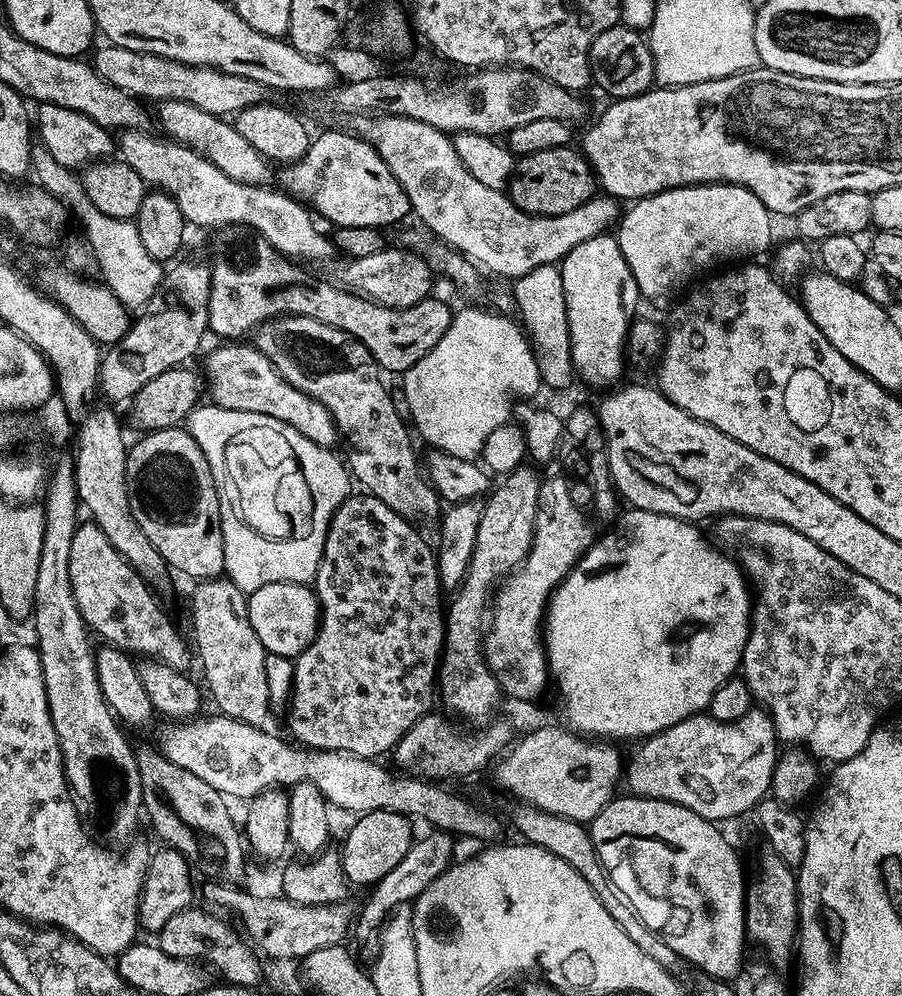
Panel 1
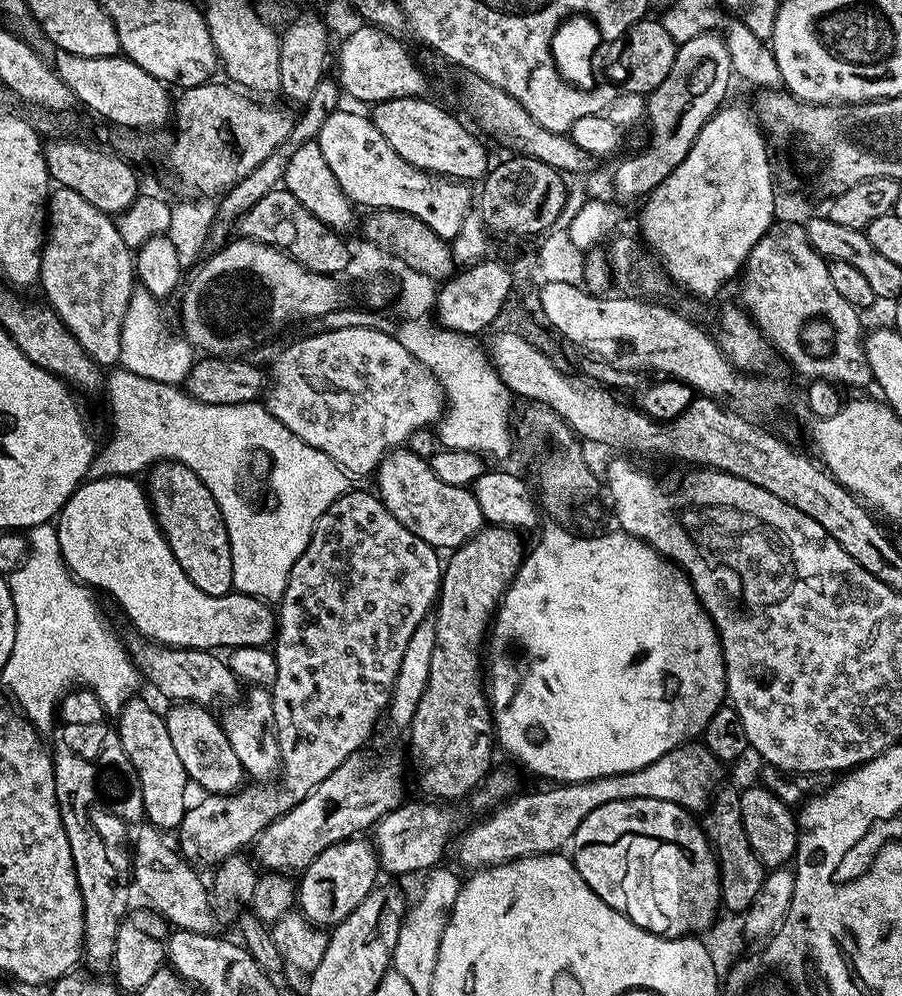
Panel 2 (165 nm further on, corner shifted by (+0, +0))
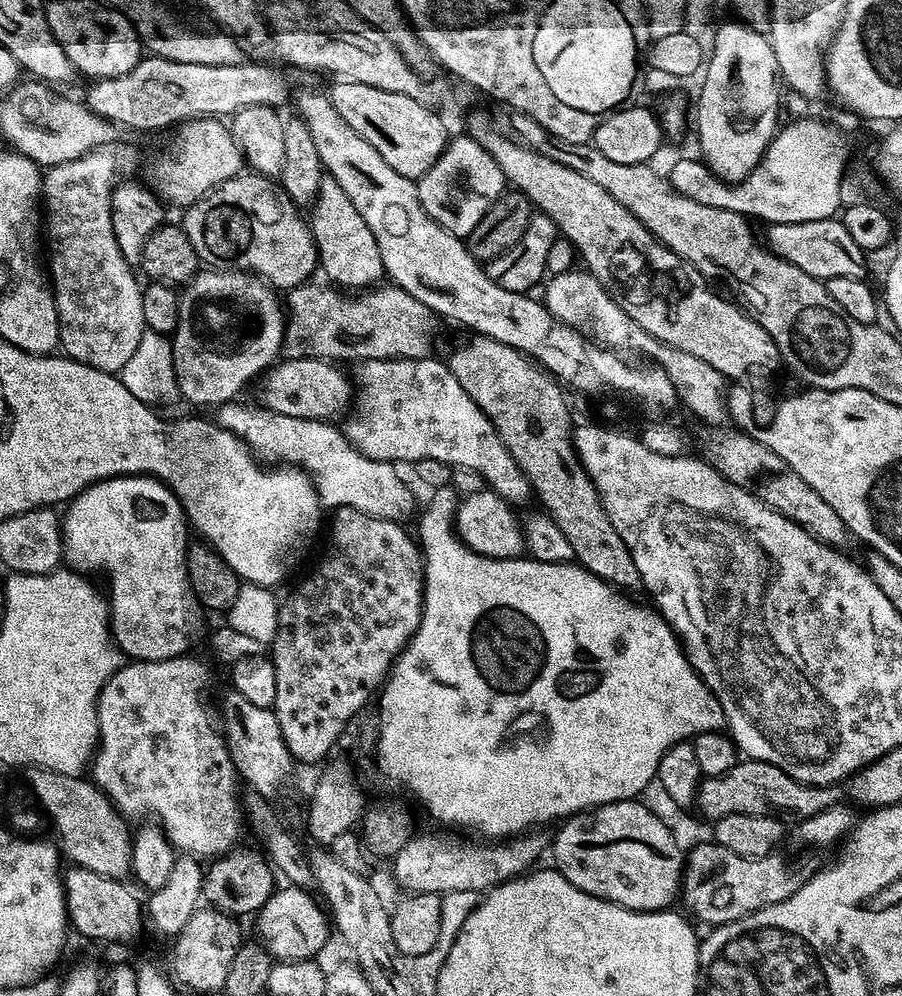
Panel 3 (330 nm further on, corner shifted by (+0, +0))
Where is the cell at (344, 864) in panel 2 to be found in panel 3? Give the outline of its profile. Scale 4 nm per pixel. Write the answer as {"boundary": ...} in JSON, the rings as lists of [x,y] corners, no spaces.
{"boundary":[[[284,886],[276,890],[260,910],[255,913],[256,932],[268,955],[277,961],[310,960],[319,957],[319,952],[328,944],[330,920],[325,909],[312,901],[312,892],[303,887]]]}

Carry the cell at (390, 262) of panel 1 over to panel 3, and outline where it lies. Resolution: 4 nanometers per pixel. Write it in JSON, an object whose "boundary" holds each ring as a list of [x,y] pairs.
{"boundary":[[[236,269],[199,271],[181,291],[179,322],[171,337],[179,395],[198,406],[219,407],[233,401],[252,378],[279,359],[286,310],[267,281]]]}

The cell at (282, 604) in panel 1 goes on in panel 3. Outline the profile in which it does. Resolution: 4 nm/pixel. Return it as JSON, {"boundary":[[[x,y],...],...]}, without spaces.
{"boundary":[[[113,476],[111,480],[88,485],[84,491],[72,497],[67,508],[68,513],[62,516],[63,539],[67,543],[69,540],[76,552],[101,552],[104,555],[104,568],[112,579],[112,638],[125,657],[139,662],[169,660],[185,655],[189,651],[188,644],[194,643],[204,628],[205,613],[192,593],[192,583],[188,581],[190,525],[184,515],[184,507],[172,489],[155,476]]]}

